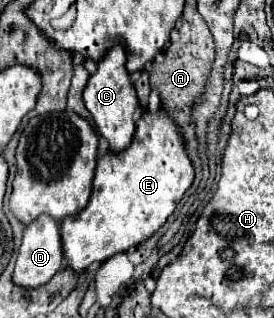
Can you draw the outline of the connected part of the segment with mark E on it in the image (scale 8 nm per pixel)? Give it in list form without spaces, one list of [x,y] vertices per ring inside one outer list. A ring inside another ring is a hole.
[[[158,108],[156,112],[144,110],[140,120],[136,122],[132,144],[124,152],[106,152],[104,156],[98,158],[98,166],[94,174],[94,188],[92,188],[88,206],[80,210],[74,220],[66,218],[60,224],[64,258],[70,268],[74,268],[76,272],[84,272],[94,262],[104,262],[118,252],[126,252],[128,246],[138,246],[166,222],[166,218],[174,212],[176,204],[180,202],[184,192],[192,186],[194,176],[196,176],[194,164],[186,152],[184,136],[180,134],[182,134],[180,124],[174,122],[168,116],[168,112],[164,112],[164,108]]]

